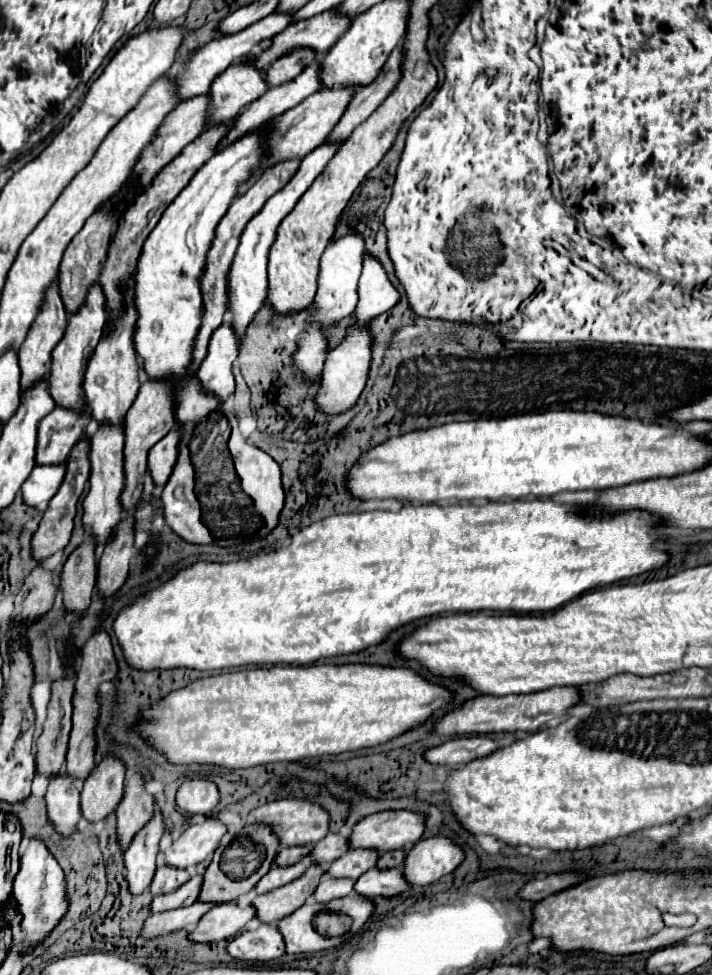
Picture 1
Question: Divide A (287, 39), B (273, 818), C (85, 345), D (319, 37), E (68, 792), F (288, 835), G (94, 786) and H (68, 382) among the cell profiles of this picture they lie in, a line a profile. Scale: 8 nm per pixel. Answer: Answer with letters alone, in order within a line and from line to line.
A D
B F
C H
E
G

